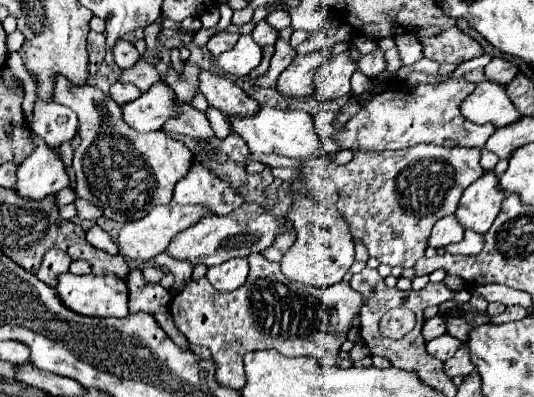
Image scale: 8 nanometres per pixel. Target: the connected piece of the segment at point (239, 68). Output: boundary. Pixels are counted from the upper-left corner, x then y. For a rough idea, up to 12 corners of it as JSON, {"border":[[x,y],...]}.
{"border":[[242,34],[214,56],[224,74],[242,78],[260,64],[262,48]]}

